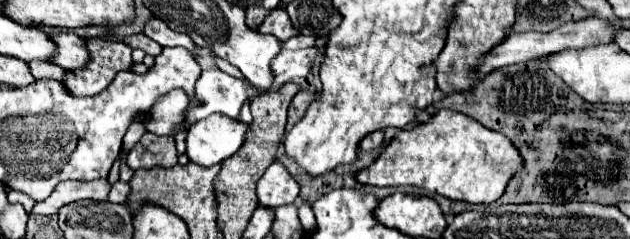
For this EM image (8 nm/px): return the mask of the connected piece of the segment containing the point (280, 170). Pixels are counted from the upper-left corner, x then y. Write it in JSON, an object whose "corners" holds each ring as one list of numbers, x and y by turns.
{"corners":[[274,161,272,167,258,181,258,199,264,207,282,207,296,201,300,193,298,181,288,175,286,167,280,161]]}

